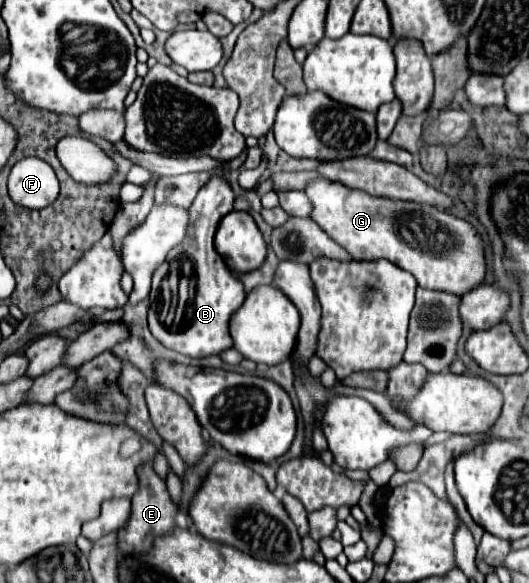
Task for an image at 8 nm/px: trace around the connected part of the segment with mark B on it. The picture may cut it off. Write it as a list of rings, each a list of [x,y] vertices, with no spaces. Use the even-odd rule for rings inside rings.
[[[213,175],[197,193],[189,207],[189,231],[187,239],[175,247],[167,261],[155,271],[149,293],[149,329],[169,349],[175,349],[189,357],[209,357],[233,345],[229,335],[229,319],[243,305],[243,283],[227,269],[223,259],[213,247],[213,235],[217,223],[233,209],[231,185]]]

